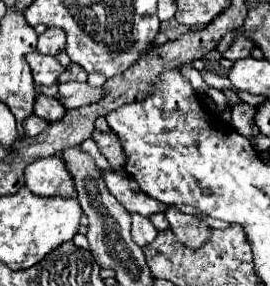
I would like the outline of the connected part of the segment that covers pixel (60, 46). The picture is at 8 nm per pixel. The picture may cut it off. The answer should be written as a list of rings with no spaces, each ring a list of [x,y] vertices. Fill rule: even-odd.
[[[48,27],[38,39],[38,51],[44,55],[58,55],[66,49],[66,33],[58,27]]]

